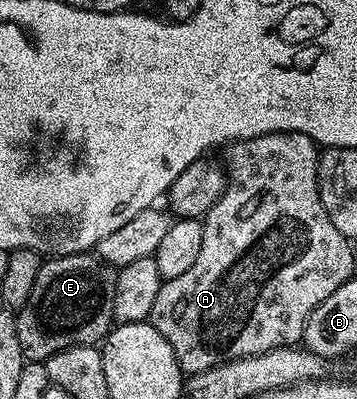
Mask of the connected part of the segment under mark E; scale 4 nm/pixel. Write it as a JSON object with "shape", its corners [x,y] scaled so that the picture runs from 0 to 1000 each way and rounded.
{"shape":[[[252,632],[176,637],[120,654],[101,692],[101,712],[90,712],[90,742],[78,742],[78,762],[67,762],[45,787],[50,860],[62,875],[64,900],[126,907],[179,872],[275,867],[308,835],[319,807],[319,734],[328,699],[322,669],[300,667],[283,647]]]}

